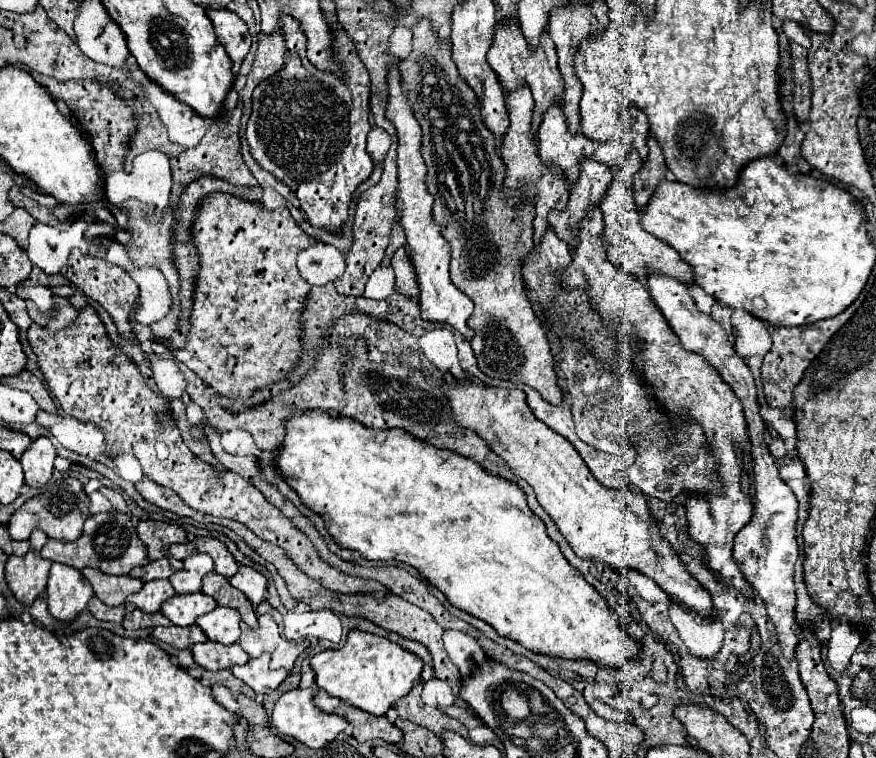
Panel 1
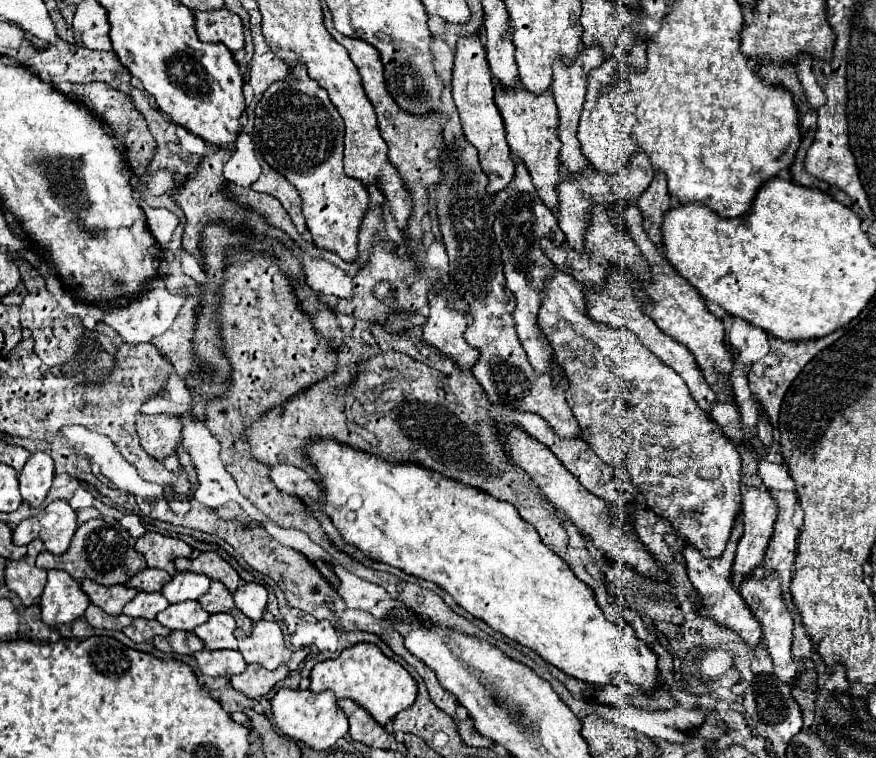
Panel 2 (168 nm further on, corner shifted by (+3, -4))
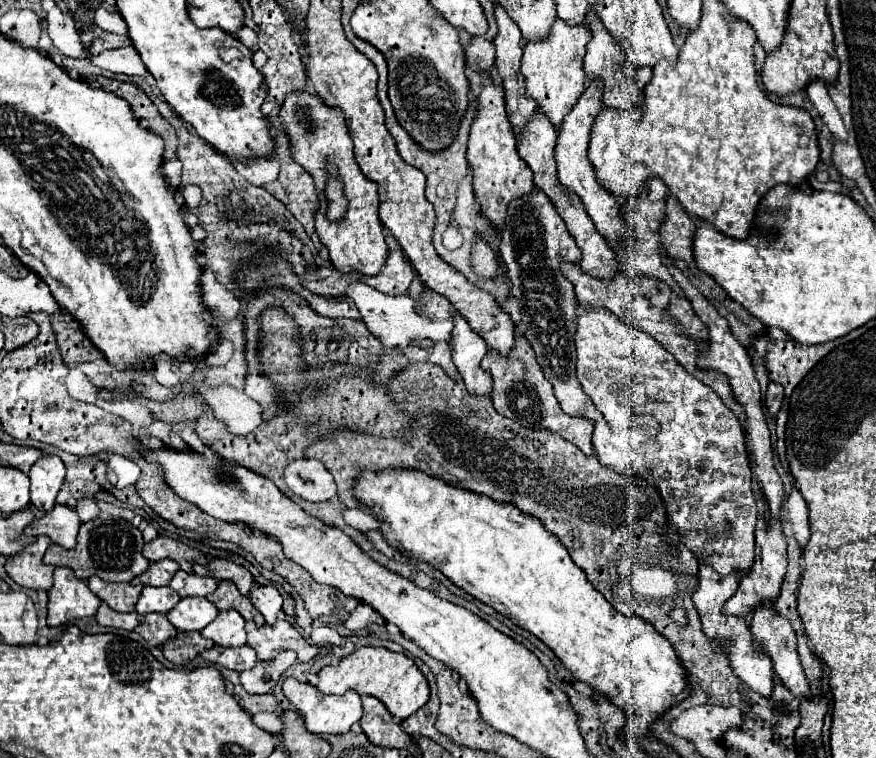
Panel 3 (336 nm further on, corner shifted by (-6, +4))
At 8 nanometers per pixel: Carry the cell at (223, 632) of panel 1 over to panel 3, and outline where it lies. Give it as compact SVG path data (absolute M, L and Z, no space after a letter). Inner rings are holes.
M235 610L219 612L219 616L207 624L201 634L213 640L217 646L243 646L245 644L245 620Z

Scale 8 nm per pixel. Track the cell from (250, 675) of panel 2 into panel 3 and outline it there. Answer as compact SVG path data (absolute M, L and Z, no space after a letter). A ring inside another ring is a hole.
M285 650L271 662L257 662L251 670L245 670L241 674L241 684L249 694L267 694L275 688L279 682L279 676L297 662L295 652Z

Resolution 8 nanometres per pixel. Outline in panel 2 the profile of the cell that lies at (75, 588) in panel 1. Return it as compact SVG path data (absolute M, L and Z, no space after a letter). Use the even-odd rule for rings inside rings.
M48 570L48 582L40 600L42 622L48 626L70 624L80 618L90 604L90 598L70 574Z

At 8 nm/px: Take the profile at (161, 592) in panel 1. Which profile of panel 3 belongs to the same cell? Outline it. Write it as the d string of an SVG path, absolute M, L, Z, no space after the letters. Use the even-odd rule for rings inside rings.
M145 586L139 596L139 602L137 602L137 614L141 614L141 616L145 616L149 612L167 614L179 600L181 600L179 594L175 590L171 590L169 586L161 586L161 588Z

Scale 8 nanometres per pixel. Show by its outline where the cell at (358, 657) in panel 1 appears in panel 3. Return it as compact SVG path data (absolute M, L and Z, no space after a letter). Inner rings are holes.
M357 648L347 658L339 660L335 666L325 666L319 672L319 684L317 688L323 694L343 694L347 690L355 690L357 694L367 694L379 698L387 710L403 722L407 716L417 712L427 700L429 700L429 684L417 664L407 658L405 654L391 652L387 648Z

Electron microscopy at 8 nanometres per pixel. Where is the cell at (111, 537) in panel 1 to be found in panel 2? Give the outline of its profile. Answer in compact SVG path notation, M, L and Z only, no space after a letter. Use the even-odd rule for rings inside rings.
M88 520L86 524L78 526L78 530L76 530L76 534L72 538L72 544L70 544L66 554L56 556L56 554L52 554L48 550L42 550L38 554L38 558L36 558L36 566L44 568L44 570L52 570L52 568L64 570L74 580L90 578L90 580L94 580L98 584L104 584L104 586L124 584L138 570L146 568L146 560L144 560L142 554L138 554L134 550L134 542L136 540L118 522L114 522L110 526L104 520Z

